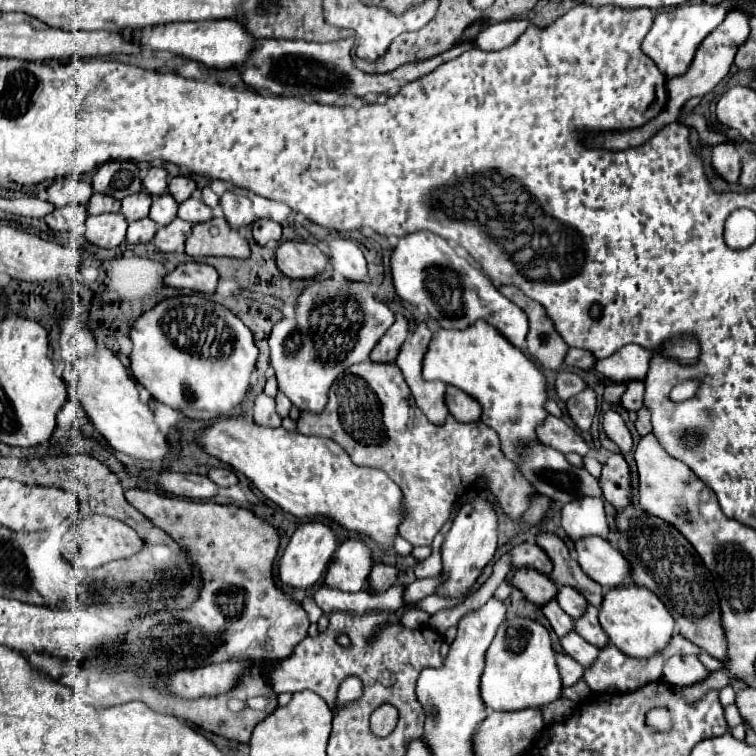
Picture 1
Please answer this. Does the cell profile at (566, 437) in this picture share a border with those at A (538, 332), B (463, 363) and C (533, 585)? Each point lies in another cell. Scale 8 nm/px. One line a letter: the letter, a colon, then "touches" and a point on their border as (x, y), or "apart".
A: apart
B: touches (539, 424)
C: apart

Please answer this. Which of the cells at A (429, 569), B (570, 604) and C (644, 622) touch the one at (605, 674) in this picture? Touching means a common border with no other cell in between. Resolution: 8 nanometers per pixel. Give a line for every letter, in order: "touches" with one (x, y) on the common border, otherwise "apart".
A: apart
B: apart
C: touches (632, 656)

